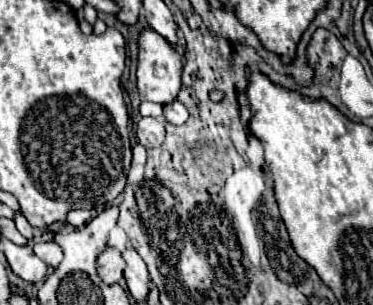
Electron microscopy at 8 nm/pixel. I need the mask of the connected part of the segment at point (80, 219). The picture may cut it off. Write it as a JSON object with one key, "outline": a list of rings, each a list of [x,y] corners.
{"outline":[[[71,211],[67,215],[67,223],[73,225],[73,227],[81,227],[85,225],[92,218],[90,211]]]}

